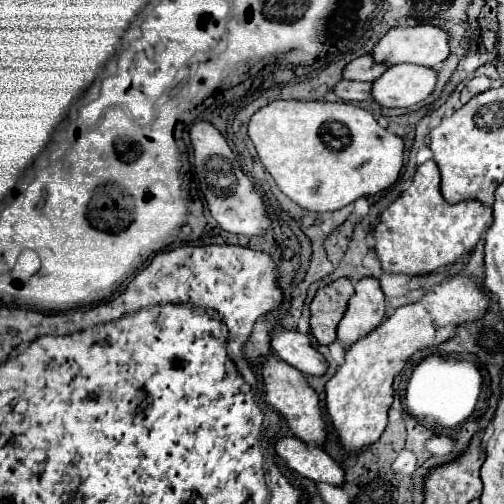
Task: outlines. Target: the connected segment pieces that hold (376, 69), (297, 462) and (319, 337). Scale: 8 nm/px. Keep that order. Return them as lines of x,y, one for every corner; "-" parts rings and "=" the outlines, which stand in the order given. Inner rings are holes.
364,55
354,59
346,69
344,69
344,79
354,79
354,81
374,81
378,75
382,75
388,69
386,63
376,63
374,57
=
280,437
276,443
276,453
286,461
290,469
316,483
328,483
332,487
344,485
342,467
326,455
322,449
306,445
296,437
=
338,279
326,289
318,289
310,305
310,333
320,345
330,345
336,341
338,323
344,317
352,295
354,285
350,279

